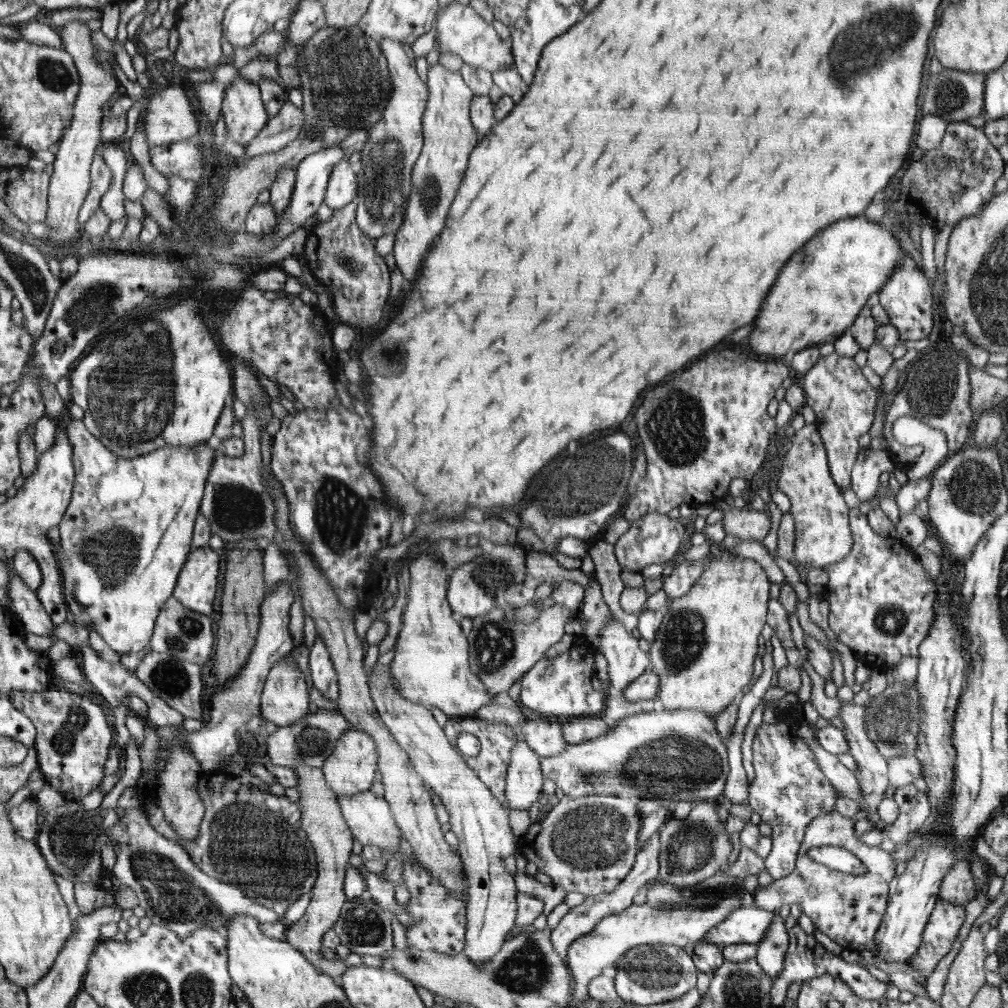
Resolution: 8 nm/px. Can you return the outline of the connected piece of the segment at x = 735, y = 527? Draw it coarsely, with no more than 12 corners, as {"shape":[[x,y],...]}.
{"shape":[[727,508],[726,536],[762,541],[770,530],[764,511]]}

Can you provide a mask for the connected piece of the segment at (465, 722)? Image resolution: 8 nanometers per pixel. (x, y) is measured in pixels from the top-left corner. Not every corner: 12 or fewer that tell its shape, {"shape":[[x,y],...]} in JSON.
{"shape":[[480,717],[451,718],[445,735],[456,746],[462,732],[480,742],[468,765],[494,796],[505,778],[516,728]]}

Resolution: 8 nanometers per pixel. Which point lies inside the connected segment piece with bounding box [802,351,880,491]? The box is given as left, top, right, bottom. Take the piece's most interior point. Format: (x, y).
(844, 402)

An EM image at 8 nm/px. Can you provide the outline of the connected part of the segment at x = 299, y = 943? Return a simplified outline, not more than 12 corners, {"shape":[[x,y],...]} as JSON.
{"shape":[[297,762],[301,827],[319,873],[285,940],[339,983],[322,955],[348,900],[353,833],[323,770]]}

